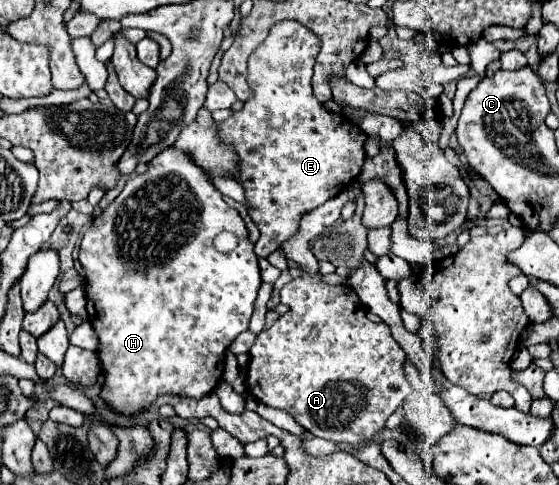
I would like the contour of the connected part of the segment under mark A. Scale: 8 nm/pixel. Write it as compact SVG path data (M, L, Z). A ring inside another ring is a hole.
M360 185L350 193L340 193L320 207L302 215L296 235L282 243L282 251L294 261L302 277L292 279L280 291L282 303L288 305L288 313L274 321L270 329L258 333L252 349L250 349L250 367L246 377L246 389L250 389L252 397L266 403L268 407L288 411L306 431L314 437L322 437L334 443L352 443L358 445L362 441L370 441L380 429L384 429L388 417L396 411L396 407L412 393L412 385L404 373L404 351L392 339L392 333L386 323L372 323L366 317L366 307L362 307L360 299L356 299L356 291L342 285L328 285L318 273L318 259L310 251L310 241L330 227L340 217L340 209L346 201L354 201L362 193Z

